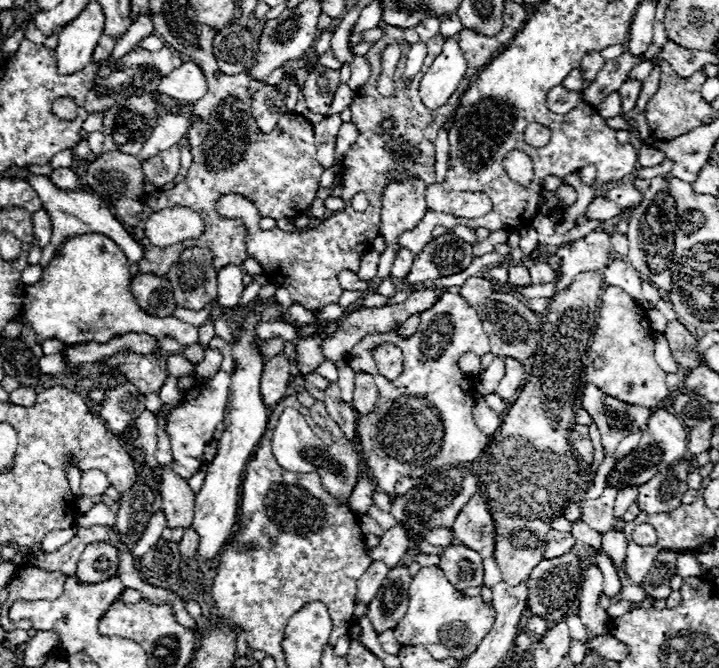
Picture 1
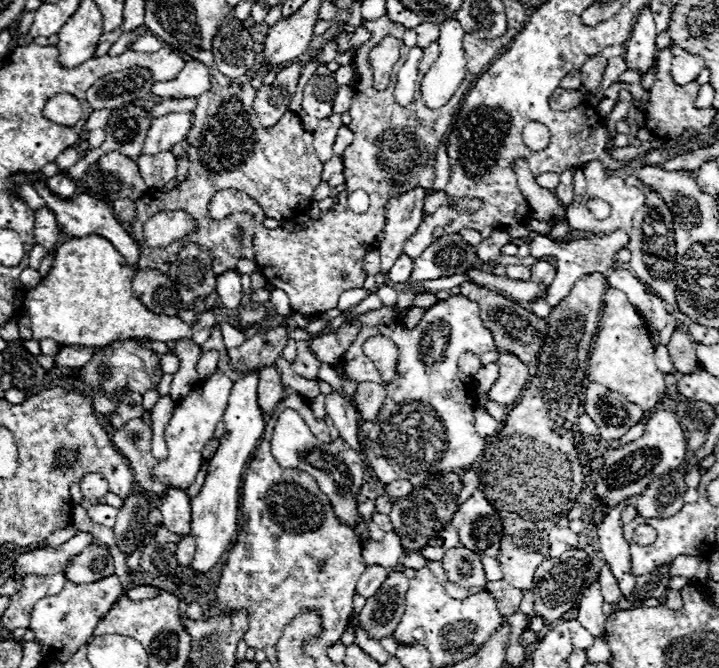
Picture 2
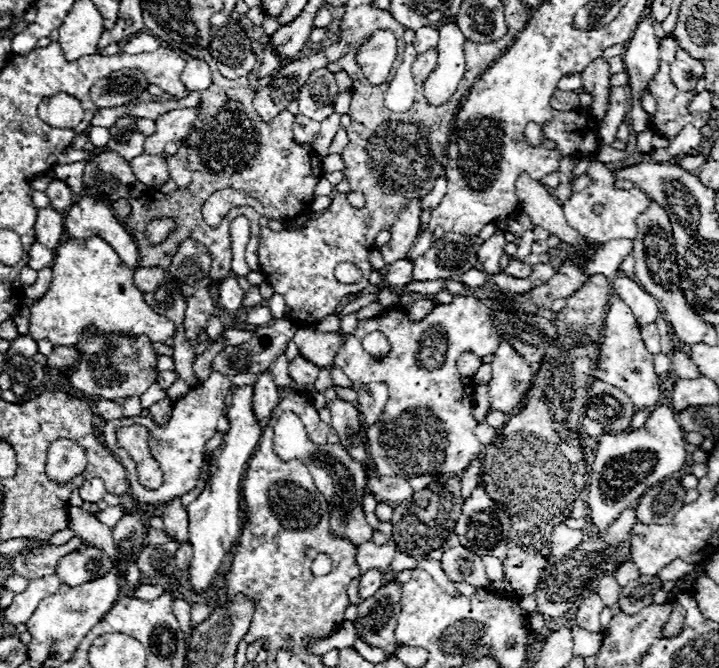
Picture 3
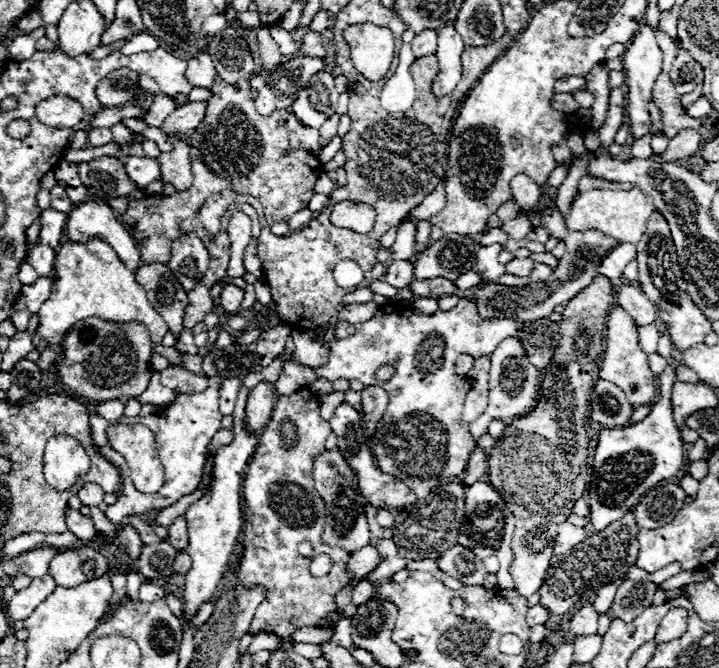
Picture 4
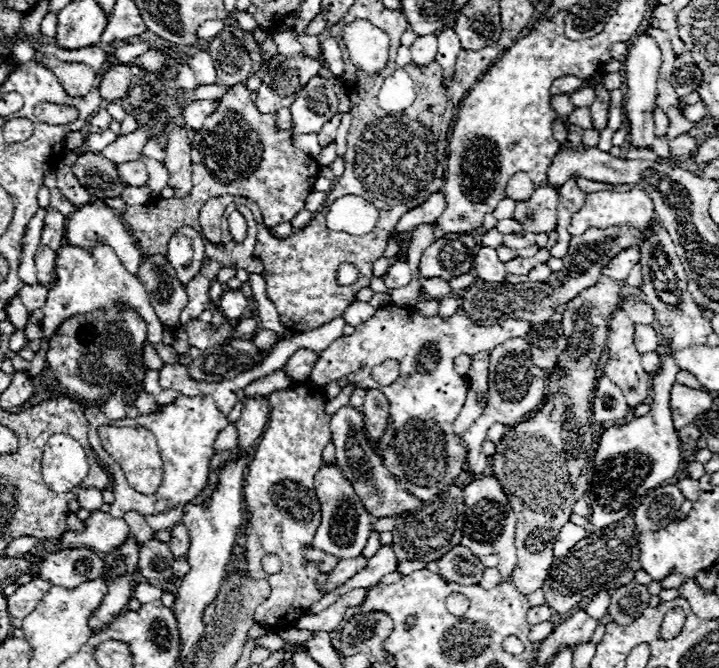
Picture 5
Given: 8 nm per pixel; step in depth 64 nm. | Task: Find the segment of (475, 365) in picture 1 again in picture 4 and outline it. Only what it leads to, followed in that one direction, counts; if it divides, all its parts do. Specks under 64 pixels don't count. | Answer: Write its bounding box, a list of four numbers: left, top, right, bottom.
[456,354,474,376]

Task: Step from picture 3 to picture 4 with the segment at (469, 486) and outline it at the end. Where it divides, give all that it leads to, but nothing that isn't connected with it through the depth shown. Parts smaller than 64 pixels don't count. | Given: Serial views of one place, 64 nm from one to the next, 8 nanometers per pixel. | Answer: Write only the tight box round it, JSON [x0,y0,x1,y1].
[464,446,488,488]

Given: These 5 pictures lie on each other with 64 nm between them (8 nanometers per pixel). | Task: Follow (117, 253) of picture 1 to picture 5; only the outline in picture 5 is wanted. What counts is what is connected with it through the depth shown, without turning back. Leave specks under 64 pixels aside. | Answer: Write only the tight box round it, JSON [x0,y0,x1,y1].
[42,246,164,344]

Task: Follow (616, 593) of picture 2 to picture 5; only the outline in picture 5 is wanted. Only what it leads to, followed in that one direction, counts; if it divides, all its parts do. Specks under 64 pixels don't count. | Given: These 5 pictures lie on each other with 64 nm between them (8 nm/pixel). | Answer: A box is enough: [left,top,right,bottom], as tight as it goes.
[584,592,610,620]

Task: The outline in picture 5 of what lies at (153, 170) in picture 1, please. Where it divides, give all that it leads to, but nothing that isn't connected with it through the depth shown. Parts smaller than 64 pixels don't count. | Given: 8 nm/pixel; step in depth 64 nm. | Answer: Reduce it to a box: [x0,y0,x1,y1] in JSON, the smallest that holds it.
[118,160,148,186]

